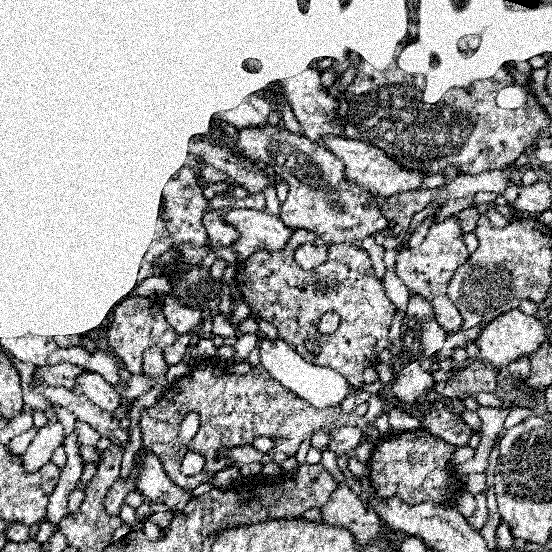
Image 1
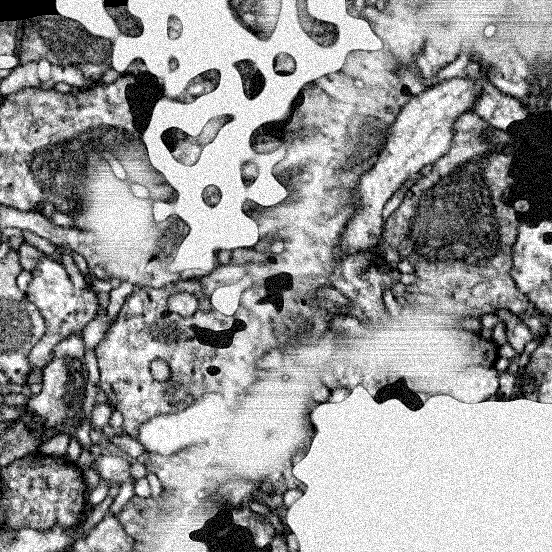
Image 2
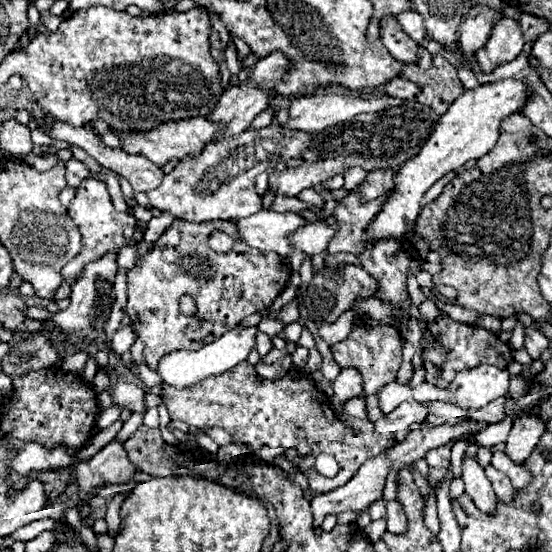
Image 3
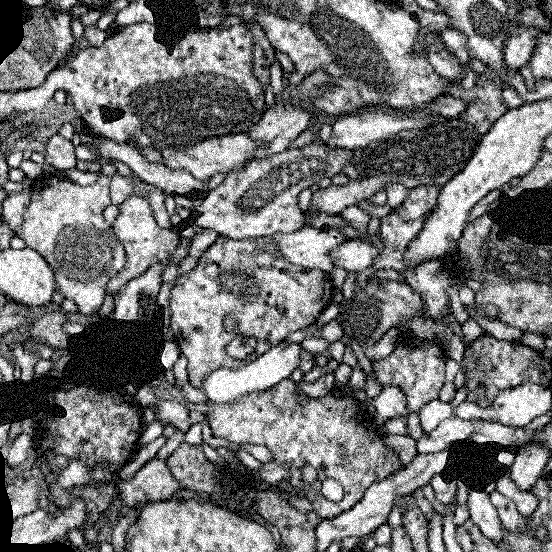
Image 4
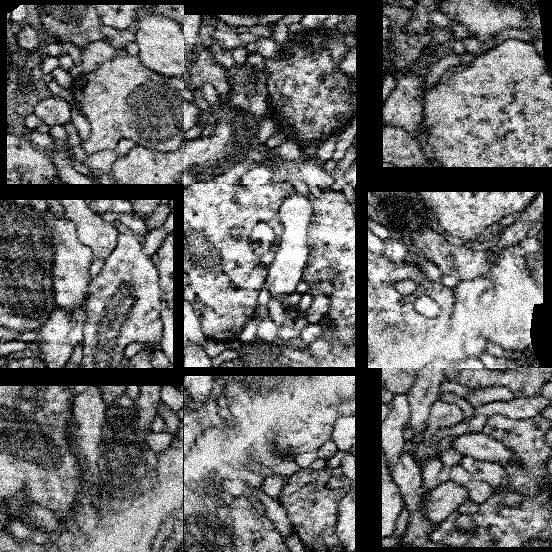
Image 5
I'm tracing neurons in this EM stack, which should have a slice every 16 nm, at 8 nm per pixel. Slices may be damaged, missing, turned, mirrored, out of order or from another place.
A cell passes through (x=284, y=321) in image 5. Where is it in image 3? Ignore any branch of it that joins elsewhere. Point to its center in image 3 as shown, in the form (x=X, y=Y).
(x=272, y=328)

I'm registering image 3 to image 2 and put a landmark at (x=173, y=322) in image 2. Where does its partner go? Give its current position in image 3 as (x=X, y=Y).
(x=207, y=259)

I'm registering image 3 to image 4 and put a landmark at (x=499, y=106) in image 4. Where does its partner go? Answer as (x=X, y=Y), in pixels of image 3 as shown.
(x=455, y=88)

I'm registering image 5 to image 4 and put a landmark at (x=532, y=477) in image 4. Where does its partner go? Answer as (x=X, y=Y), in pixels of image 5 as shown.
(x=454, y=502)

